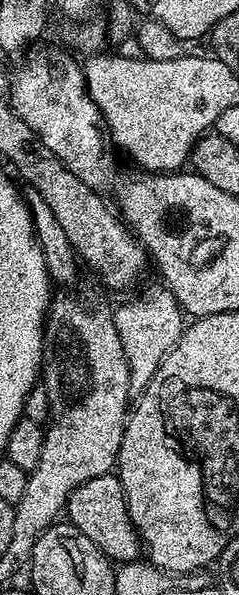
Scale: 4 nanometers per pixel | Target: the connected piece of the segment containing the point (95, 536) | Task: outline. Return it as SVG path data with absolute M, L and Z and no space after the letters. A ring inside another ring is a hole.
M116 474L91 477L91 481L76 487L69 494L67 519L79 529L79 533L91 537L91 541L95 541L99 550L114 564L132 563L142 554L141 538L137 536L137 530L129 519L121 480Z

